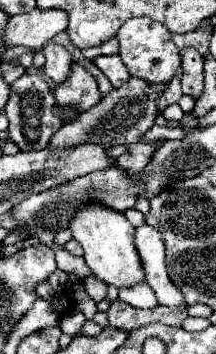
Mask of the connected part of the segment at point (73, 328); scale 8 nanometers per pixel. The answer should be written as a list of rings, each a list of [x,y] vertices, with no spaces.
[[[69,311],[65,315],[61,315],[61,331],[63,333],[69,333],[71,337],[77,337],[81,335],[81,325],[85,321],[85,315],[81,311]]]

